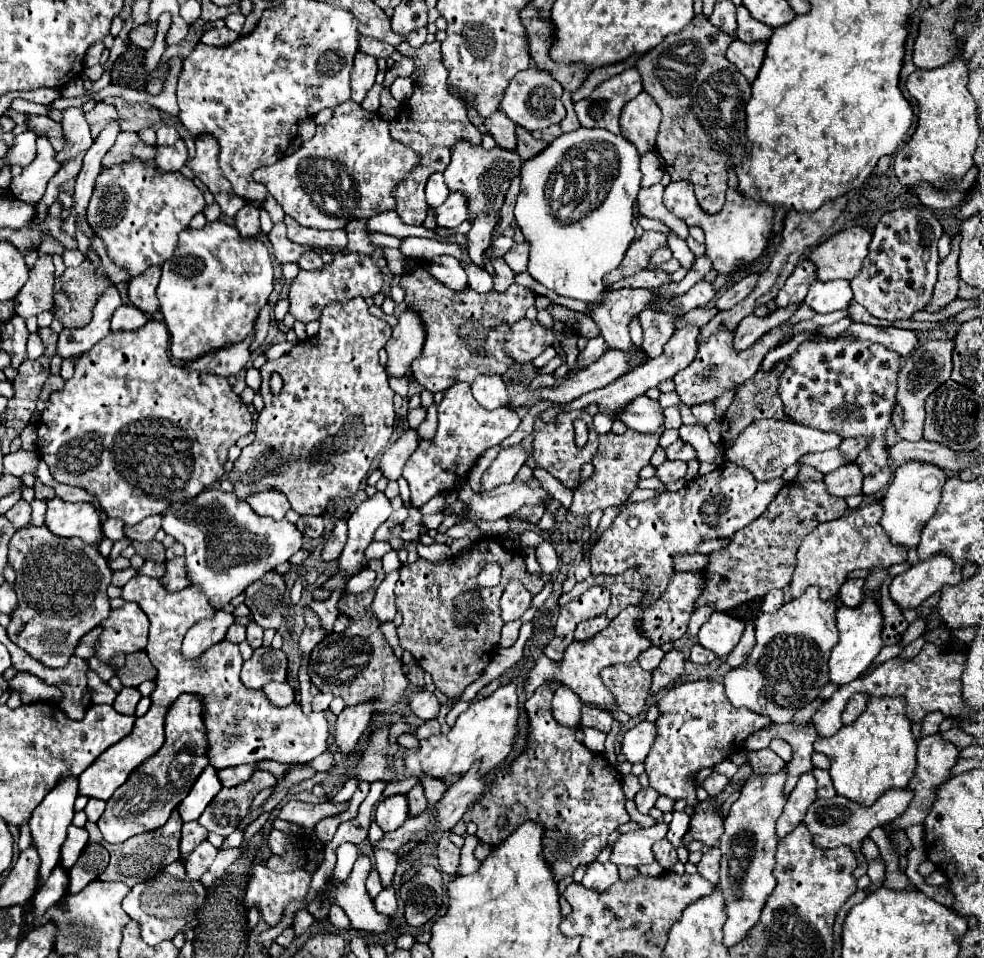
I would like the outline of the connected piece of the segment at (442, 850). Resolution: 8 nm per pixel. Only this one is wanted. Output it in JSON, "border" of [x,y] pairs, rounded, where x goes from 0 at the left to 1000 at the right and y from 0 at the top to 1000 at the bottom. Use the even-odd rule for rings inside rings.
{"border":[[[454,873],[446,875],[444,881],[444,896],[446,896],[446,904],[450,910],[454,912],[464,912],[464,902],[466,902],[466,883],[462,883]]]}

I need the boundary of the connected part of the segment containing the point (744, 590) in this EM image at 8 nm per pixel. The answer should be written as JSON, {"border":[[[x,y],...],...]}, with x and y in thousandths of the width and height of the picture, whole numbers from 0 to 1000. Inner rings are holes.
{"border":[[[800,503],[792,518],[788,518],[788,522],[782,526],[779,534],[771,539],[771,543],[765,543],[763,547],[759,547],[759,551],[747,555],[743,568],[739,568],[735,576],[723,576],[721,591],[716,593],[718,612],[708,630],[723,633],[729,639],[737,639],[759,626],[773,624],[782,616],[798,614],[804,608],[810,589],[808,578],[816,562],[834,545],[855,541],[859,532],[859,522],[840,516],[836,503]]]}

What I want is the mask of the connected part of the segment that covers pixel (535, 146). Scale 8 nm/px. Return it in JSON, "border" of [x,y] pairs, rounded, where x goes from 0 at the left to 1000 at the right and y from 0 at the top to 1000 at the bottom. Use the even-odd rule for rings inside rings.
{"border":[[[525,132],[525,161],[529,163],[529,167],[538,167],[542,163],[546,163],[556,150],[550,146],[544,146],[534,134]]]}

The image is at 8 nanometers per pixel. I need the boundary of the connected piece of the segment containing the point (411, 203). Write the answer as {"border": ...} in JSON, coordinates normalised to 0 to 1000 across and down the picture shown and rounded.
{"border":[[[414,42],[405,44],[401,48],[410,58],[420,58],[422,61],[422,71],[432,71],[432,77],[422,84],[422,94],[418,102],[408,111],[405,121],[395,127],[397,142],[418,154],[426,163],[426,171],[414,182],[414,186],[403,192],[401,196],[401,209],[405,213],[405,225],[410,228],[412,234],[430,234],[434,225],[434,209],[432,209],[432,190],[440,180],[450,180],[456,171],[458,163],[458,152],[466,146],[473,144],[481,150],[489,150],[489,138],[479,129],[475,123],[473,106],[458,96],[458,90],[454,88],[454,73],[448,65],[448,54],[446,54],[446,44],[440,46],[430,46],[428,50],[420,50]]]}

